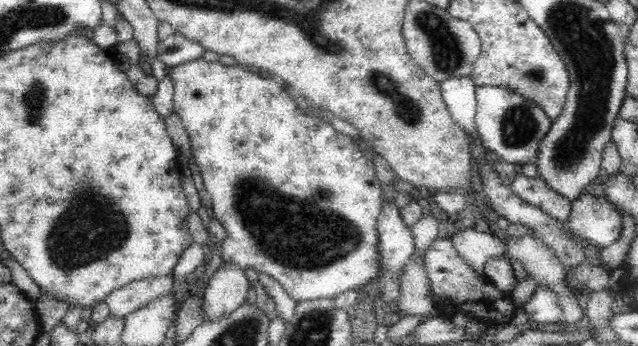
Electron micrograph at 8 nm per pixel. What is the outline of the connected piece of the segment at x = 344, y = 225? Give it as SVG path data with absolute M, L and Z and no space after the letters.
M202 57L188 60L169 68L169 80L173 87L173 112L179 117L183 130L187 133L190 142L190 153L193 164L201 173L203 186L211 199L210 214L225 229L227 236L220 246L218 257L222 264L230 264L246 272L248 268L271 276L279 282L289 298L296 302L318 299L335 299L342 293L355 291L356 288L368 283L378 273L377 256L377 220L384 208L381 200L382 184L376 176L374 164L367 161L354 144L353 139L336 131L329 123L313 115L301 113L291 100L291 94L285 87L281 87L276 79L261 72L242 68L241 66L226 66L219 61L206 61Z

